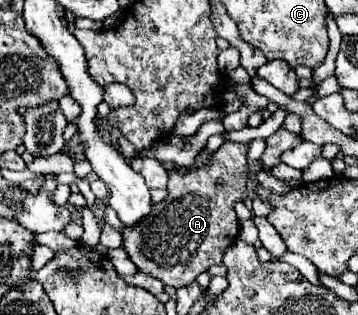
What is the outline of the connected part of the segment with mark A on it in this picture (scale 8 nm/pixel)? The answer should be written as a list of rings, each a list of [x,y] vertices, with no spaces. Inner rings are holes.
[[[226,142],[222,144],[214,154],[212,162],[194,170],[180,170],[174,168],[168,172],[168,196],[152,204],[152,212],[142,218],[136,226],[124,226],[124,250],[130,256],[130,260],[136,264],[136,268],[148,276],[154,276],[162,280],[168,286],[180,288],[196,280],[200,272],[204,272],[212,264],[222,264],[224,248],[230,246],[238,238],[240,222],[234,212],[234,202],[246,198],[246,152],[248,144],[238,142]],[[216,182],[222,182],[224,188],[216,188]]]

